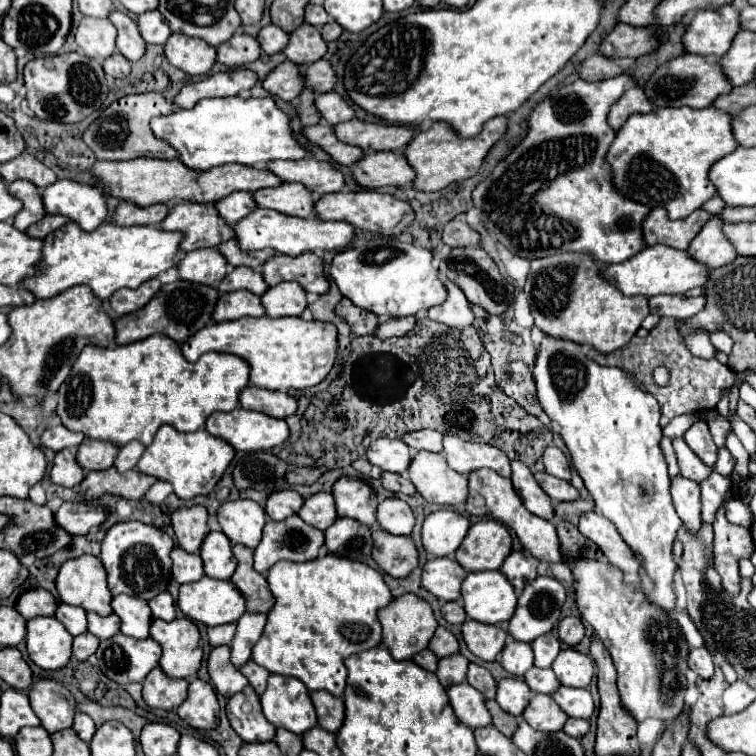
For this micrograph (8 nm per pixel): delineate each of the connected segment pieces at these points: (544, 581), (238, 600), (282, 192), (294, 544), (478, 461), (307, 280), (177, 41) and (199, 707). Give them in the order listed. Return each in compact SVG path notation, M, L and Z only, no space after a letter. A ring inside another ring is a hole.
M538 576L532 582L528 582L522 590L522 594L518 596L518 606L514 616L508 620L508 634L514 640L520 642L534 642L538 636L550 632L554 628L554 624L560 620L560 608L566 600L566 590L564 586L552 578L552 576Z
M208 576L182 584L178 606L190 620L206 626L232 624L246 612L246 602L232 582Z
M286 182L278 188L262 188L254 192L254 200L260 208L272 208L290 216L310 218L316 214L314 194L298 182Z
M290 516L282 522L274 522L268 520L262 532L262 540L260 544L254 548L254 570L260 572L262 576L266 576L268 568L274 566L276 562L282 560L290 560L290 562L308 562L314 560L318 556L318 548L324 544L324 532L320 532L318 528L306 524L300 516Z
M444 436L444 454L450 468L464 476L480 468L490 468L506 478L512 476L508 456L500 448L490 444L470 444L456 436Z
M306 252L296 258L276 254L264 264L262 274L270 286L294 280L314 294L326 294L330 290L330 280L324 274L324 260L314 252Z
M172 34L166 40L166 58L172 66L196 76L210 72L216 62L216 50L200 38Z
M194 680L188 688L188 698L176 712L192 728L212 730L218 720L218 700L212 686L208 682Z

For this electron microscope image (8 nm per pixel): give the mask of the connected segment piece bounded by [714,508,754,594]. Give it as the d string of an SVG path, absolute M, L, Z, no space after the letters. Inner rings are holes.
M720 508L714 522L714 566L722 576L722 586L726 592L738 594L740 590L738 560L750 558L752 552L754 542L750 530L738 524L730 524Z

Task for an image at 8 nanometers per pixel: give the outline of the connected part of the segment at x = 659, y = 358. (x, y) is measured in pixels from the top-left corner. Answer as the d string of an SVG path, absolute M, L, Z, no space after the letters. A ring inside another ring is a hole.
M662 318L660 324L646 338L634 336L628 342L628 346L606 354L606 358L596 348L588 348L588 356L598 364L618 366L630 372L632 376L636 376L646 386L646 390L658 400L660 410L662 410L662 418L660 418L662 428L680 414L714 408L720 400L722 388L730 388L734 384L734 376L724 364L720 364L718 360L702 360L698 356L692 356L692 352L684 344L684 338L676 330L676 318ZM656 366L666 366L672 372L670 384L666 388L656 386L652 380L652 370Z

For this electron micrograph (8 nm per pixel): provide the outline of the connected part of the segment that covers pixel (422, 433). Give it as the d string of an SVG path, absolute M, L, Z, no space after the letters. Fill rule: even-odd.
M418 430L410 432L402 438L414 450L428 450L428 452L442 452L442 434L436 430Z

